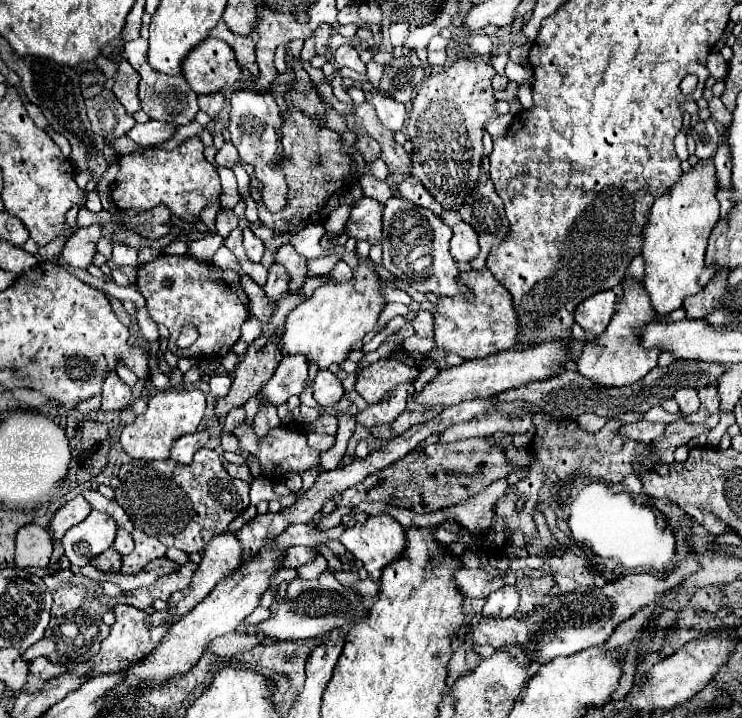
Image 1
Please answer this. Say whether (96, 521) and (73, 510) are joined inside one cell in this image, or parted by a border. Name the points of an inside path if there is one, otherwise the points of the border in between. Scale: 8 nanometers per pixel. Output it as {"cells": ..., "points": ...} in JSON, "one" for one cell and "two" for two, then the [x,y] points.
{"cells":"two","points":[[61,539],[65,535],[65,532],[69,530],[69,528],[72,528],[73,526],[80,524],[87,516],[89,516],[89,514],[94,509]]}

